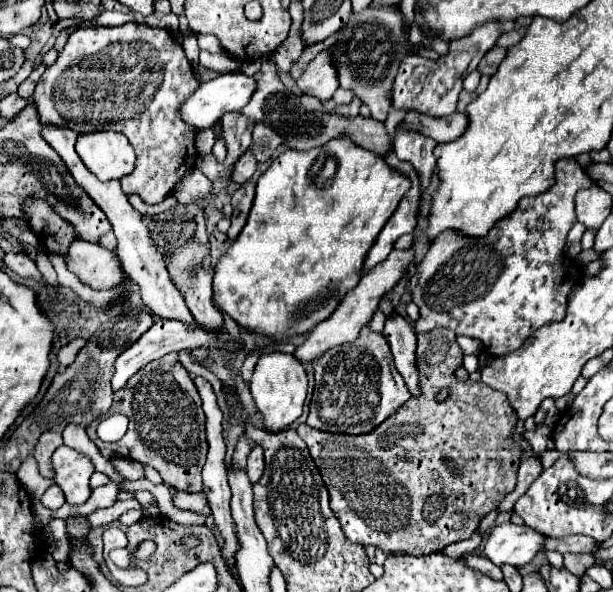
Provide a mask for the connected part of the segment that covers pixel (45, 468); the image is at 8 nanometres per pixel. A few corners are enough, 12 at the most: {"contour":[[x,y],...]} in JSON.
{"contour":[[50,430],[42,434],[34,458],[44,478],[52,478],[50,456],[62,434]]}

